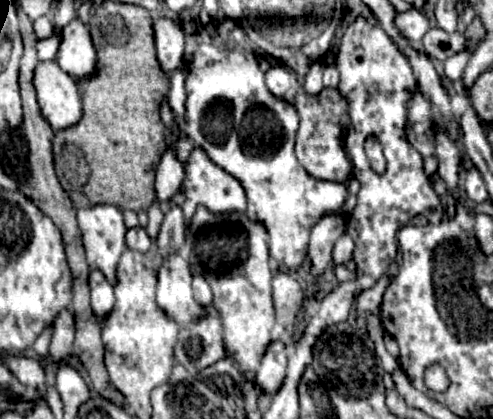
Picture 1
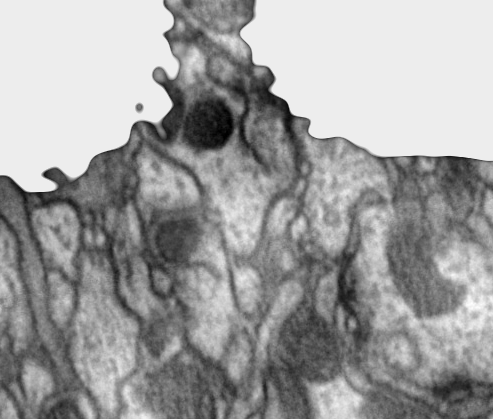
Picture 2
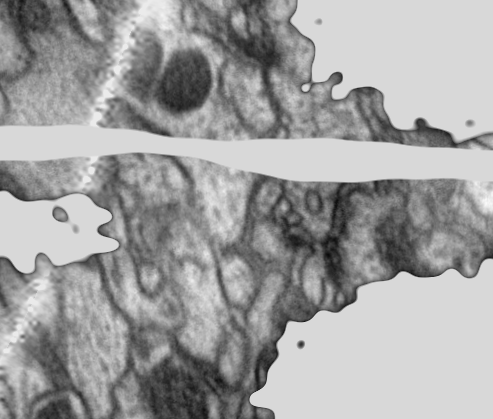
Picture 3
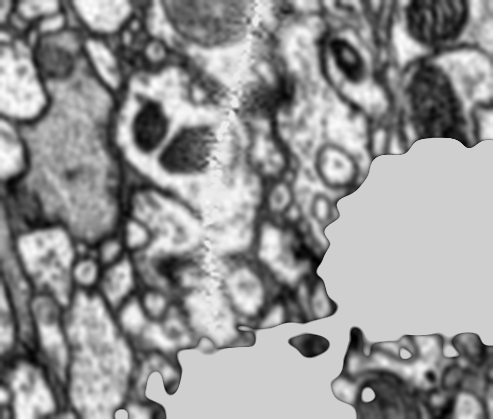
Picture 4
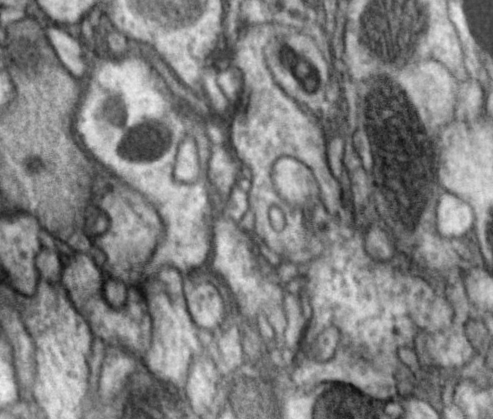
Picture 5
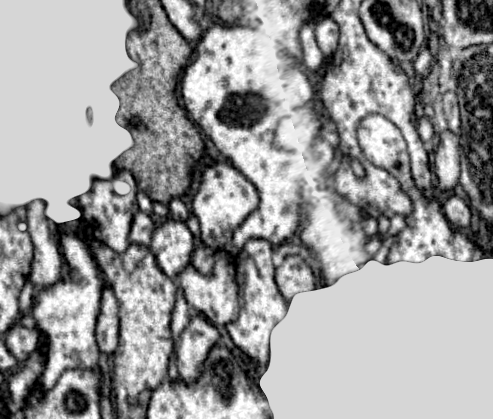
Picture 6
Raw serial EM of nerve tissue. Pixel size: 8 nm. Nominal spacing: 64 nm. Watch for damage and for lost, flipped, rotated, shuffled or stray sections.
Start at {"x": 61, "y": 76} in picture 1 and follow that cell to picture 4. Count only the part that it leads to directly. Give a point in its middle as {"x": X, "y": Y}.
{"x": 0, "y": 142}

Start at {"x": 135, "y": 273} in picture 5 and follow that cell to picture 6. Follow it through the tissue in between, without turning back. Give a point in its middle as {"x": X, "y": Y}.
{"x": 226, "y": 198}

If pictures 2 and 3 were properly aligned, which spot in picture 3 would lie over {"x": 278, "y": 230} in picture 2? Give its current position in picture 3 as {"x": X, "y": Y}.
{"x": 262, "y": 215}

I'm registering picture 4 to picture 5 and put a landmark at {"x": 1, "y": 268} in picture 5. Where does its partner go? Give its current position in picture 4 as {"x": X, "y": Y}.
{"x": 40, "y": 280}

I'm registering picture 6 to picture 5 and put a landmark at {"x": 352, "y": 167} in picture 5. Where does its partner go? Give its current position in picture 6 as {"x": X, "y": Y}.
{"x": 440, "y": 129}

